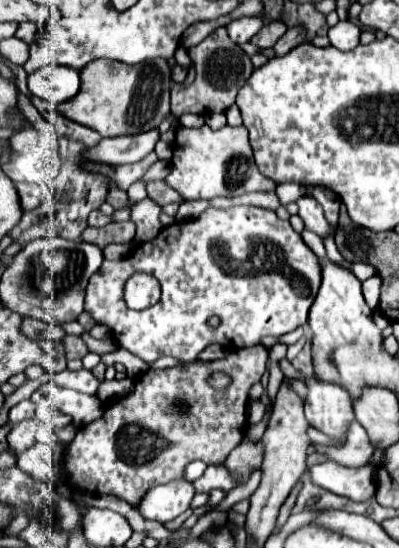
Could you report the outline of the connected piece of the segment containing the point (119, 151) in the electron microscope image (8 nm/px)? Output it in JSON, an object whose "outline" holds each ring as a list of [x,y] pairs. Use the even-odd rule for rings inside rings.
{"outline":[[[158,128],[134,136],[102,138],[96,148],[86,152],[86,156],[94,162],[104,164],[130,164],[142,160],[148,152],[152,152],[158,140],[160,140]]]}

